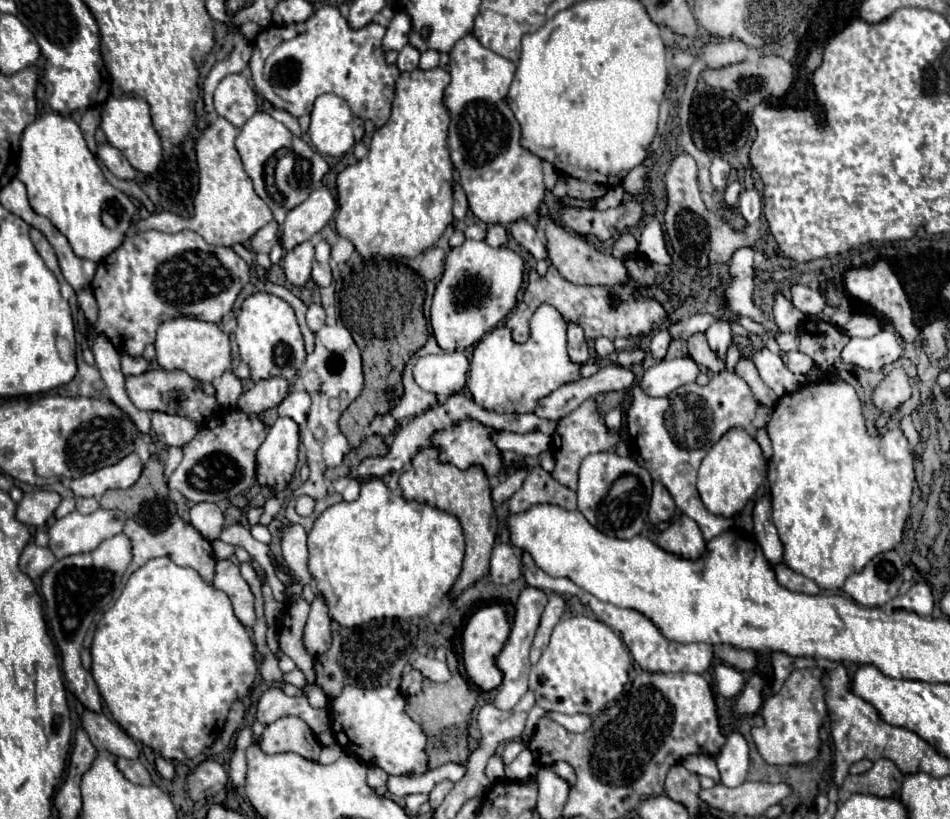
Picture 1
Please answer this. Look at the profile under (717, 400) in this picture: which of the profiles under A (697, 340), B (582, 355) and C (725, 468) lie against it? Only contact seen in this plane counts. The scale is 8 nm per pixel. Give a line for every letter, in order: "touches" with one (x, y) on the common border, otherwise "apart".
A: touches (721, 369)
B: apart
C: touches (699, 467)

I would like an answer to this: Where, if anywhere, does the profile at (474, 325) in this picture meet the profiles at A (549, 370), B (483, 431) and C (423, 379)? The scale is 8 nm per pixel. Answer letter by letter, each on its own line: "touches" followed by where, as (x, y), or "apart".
A: touches (486, 334)
B: apart
C: touches (453, 351)

